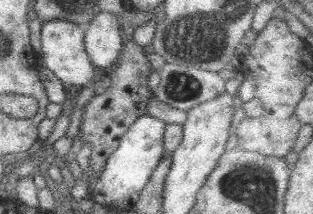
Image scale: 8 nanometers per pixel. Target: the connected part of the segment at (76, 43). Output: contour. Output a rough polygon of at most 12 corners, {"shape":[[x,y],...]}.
{"shape":[[41,25],[38,59],[65,85],[94,85],[85,29]]}

